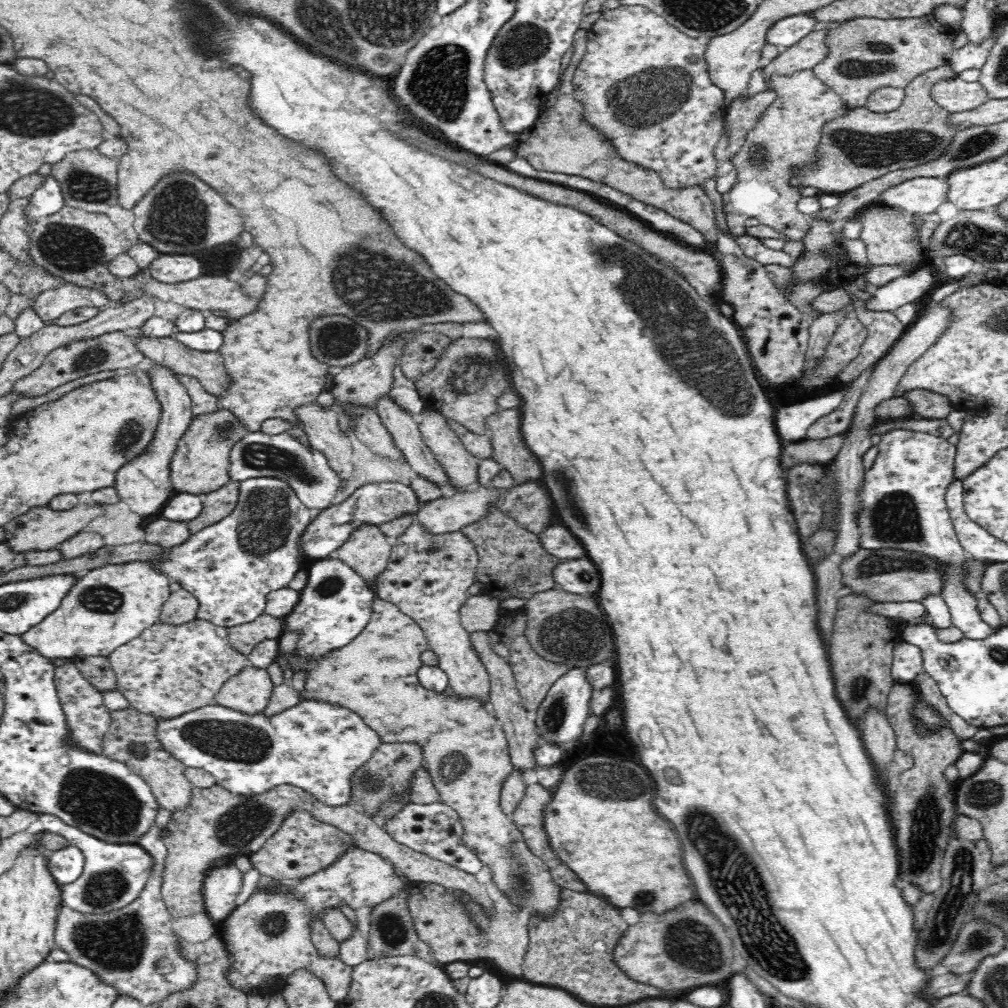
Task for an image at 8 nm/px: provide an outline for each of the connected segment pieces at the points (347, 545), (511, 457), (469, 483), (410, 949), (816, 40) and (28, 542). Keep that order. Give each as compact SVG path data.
M362 525L333 555L343 560L370 585L386 570L392 541L376 525Z
M501 409L486 418L488 435L493 444L492 458L510 472L516 484L538 480L542 468L534 453L522 440L520 412L516 409Z
M426 408L417 418L421 437L448 475L448 482L458 490L477 486L479 459L466 450L445 416Z
M406 878L403 889L392 898L377 904L371 910L371 925L370 925L370 937L369 945L370 950L374 952L376 956L409 956L413 955L430 964L434 964L439 967L444 967L443 963L438 962L434 959L430 946L424 941L420 940L420 937L414 930L412 925L412 917L410 917L410 911L406 904L406 898L408 898L408 884L410 880Z
M829 27L816 29L794 46L782 49L773 62L763 68L764 78L770 78L772 74L788 76L801 70L813 69L830 52L825 41L828 33Z
M92 501L80 503L70 510L54 510L49 504L46 506L32 506L28 512L13 518L5 524L5 537L3 542L13 548L14 552L52 549L59 542L84 530L85 526L96 517L105 515L105 505Z

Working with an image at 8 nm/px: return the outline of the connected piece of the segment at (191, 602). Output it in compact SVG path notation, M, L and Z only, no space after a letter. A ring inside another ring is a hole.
M171 582L169 589L171 593L168 600L162 605L159 622L178 626L196 619L199 608L198 599L178 583Z

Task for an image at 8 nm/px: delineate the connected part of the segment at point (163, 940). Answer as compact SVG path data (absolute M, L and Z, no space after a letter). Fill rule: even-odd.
M154 824L150 830L139 838L139 845L152 857L148 880L140 896L128 906L111 913L82 914L61 904L55 924L55 946L70 955L74 964L79 964L97 974L106 984L113 986L119 995L126 995L139 1000L143 1006L158 1005L171 994L191 989L197 981L199 964L184 958L182 939L172 926L172 916L162 898L161 888L165 874L166 844L162 830Z

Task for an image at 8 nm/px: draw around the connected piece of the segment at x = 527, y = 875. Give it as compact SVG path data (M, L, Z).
M378 599L373 602L373 613L361 633L349 645L333 650L321 659L309 663L288 658L288 668L294 671L308 669L305 690L309 700L326 701L341 705L360 715L372 730L380 735L382 743L418 743L422 747L423 766L430 772L441 802L452 808L463 821L463 841L475 855L490 867L493 883L509 898L514 906L531 907L536 914L550 916L560 900L560 886L552 880L546 863L531 853L515 823L501 811L501 788L513 771L509 747L498 718L476 697L447 696L434 693L420 684L418 672L423 664L422 652L429 648L420 625L404 614L395 604Z

